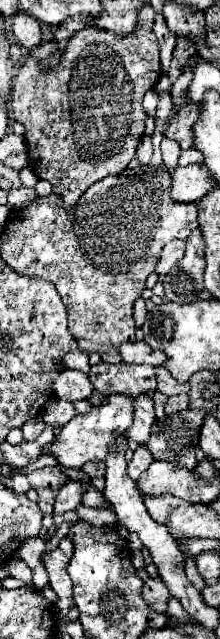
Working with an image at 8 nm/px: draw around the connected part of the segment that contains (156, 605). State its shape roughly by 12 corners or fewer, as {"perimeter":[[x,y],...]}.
{"perimeter":[[147,578],[141,596],[155,612],[167,612],[169,590],[161,578]]}

